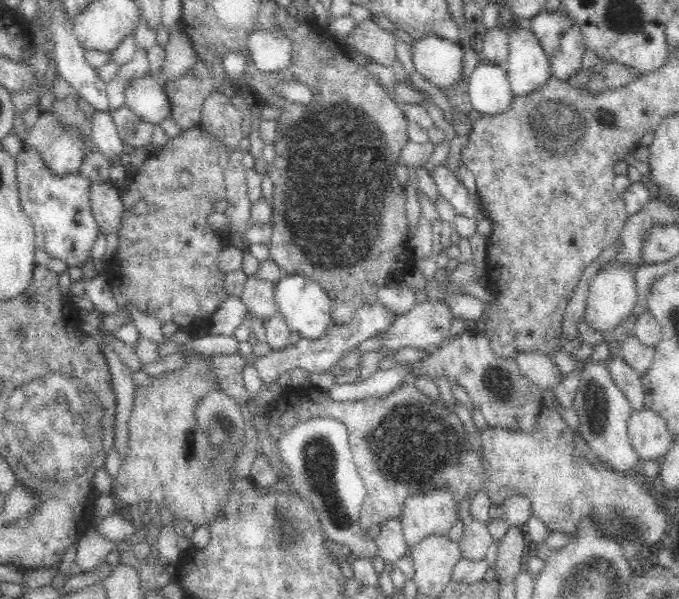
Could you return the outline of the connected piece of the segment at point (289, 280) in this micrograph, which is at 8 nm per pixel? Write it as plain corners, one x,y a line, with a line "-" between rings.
286,274
278,282
274,283
274,301
277,310
284,317
291,331
298,332
301,338
305,340
318,340
327,331
326,328
332,325
331,304
326,292
312,278
307,278
300,274

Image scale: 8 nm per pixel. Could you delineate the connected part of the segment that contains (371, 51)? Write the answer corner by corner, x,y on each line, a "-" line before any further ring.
371,19
356,26
346,39
371,62
380,66
391,67
398,60
396,37

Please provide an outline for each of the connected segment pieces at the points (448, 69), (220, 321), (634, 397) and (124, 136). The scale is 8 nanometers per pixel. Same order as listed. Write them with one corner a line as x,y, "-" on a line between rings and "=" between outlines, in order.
430,33
416,39
410,50
416,72
430,84
443,92
458,82
463,69
463,50
458,42
=
229,296
219,308
219,313
212,314
209,334
218,336
234,336
236,328
246,322
244,316
249,310
241,300
241,296
=
620,357
608,363
608,369
610,369
612,381
626,395
632,410
637,411
644,408
644,389
641,385
641,376
=
125,104
111,112
117,133
128,149
139,149
151,145
154,125
144,122

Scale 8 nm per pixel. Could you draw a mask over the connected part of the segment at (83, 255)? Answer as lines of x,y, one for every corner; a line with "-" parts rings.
24,146
15,165
21,208
33,223
36,249
65,262
68,268
83,266
99,236
90,203
91,180
80,172
58,175
50,171
34,147

